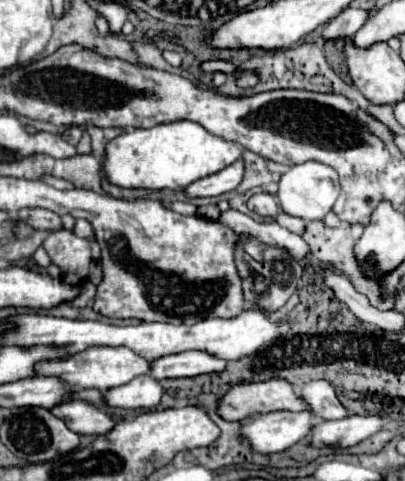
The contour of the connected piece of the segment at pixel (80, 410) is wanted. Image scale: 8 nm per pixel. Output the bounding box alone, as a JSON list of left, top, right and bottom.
[51,399,115,435]

